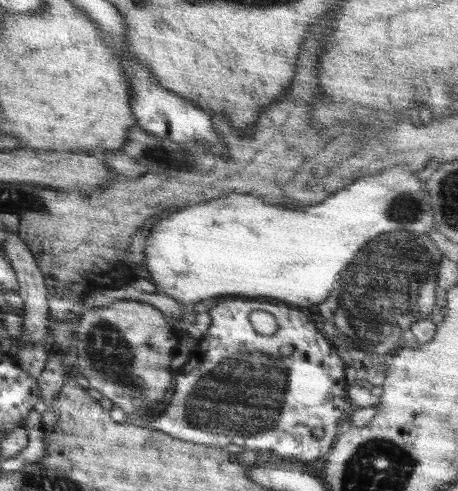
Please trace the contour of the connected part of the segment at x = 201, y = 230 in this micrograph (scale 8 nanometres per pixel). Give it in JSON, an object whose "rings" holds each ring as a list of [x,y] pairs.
{"rings":[[[397,165],[376,175],[353,181],[324,201],[306,208],[276,207],[246,193],[229,193],[204,203],[184,205],[158,220],[146,240],[146,267],[157,293],[170,295],[176,302],[195,304],[202,299],[226,293],[268,295],[294,305],[310,307],[328,297],[336,275],[355,259],[360,249],[384,232],[407,230],[416,234],[434,231],[434,208],[426,181],[416,178],[418,171]]]}

